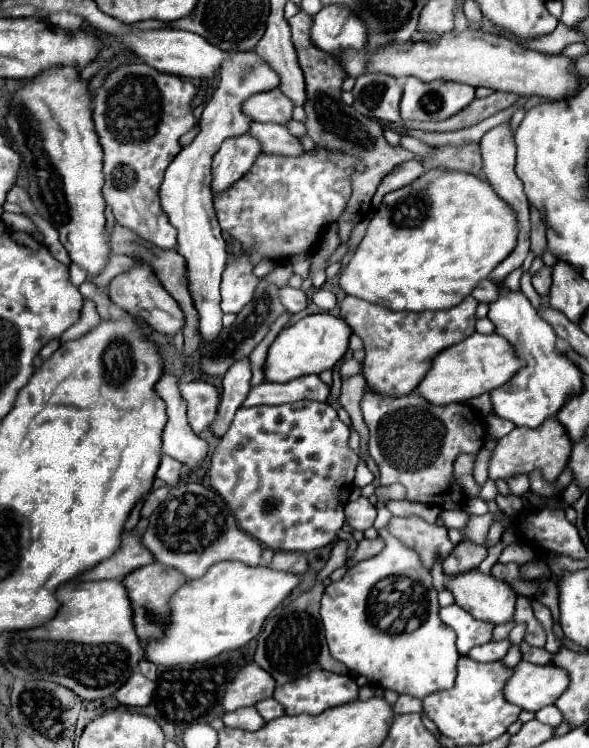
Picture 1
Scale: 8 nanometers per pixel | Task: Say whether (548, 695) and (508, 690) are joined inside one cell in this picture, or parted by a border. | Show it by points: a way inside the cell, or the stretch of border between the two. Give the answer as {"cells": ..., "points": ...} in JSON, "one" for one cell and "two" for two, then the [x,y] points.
{"cells":"one","points":[[531,701]]}

